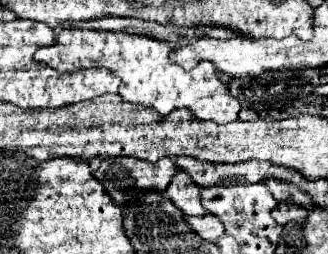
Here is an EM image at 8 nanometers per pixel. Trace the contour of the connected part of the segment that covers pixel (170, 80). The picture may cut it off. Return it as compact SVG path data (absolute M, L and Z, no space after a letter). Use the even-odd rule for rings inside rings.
M60 29L58 43L40 47L34 53L36 61L42 61L56 71L76 71L84 67L108 67L122 79L120 97L136 105L150 105L160 115L168 115L172 109L186 107L202 121L214 121L226 125L238 119L240 103L228 93L226 85L216 77L216 67L210 61L200 61L198 67L186 71L170 63L174 43L160 41L146 35L130 35L116 31L90 31L90 29Z

